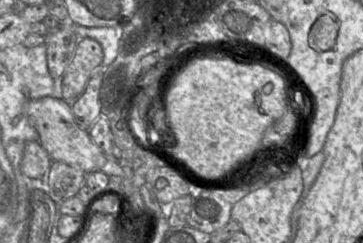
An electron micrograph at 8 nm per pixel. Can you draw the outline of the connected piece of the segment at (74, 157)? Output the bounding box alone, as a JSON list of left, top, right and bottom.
[26,95,107,173]

